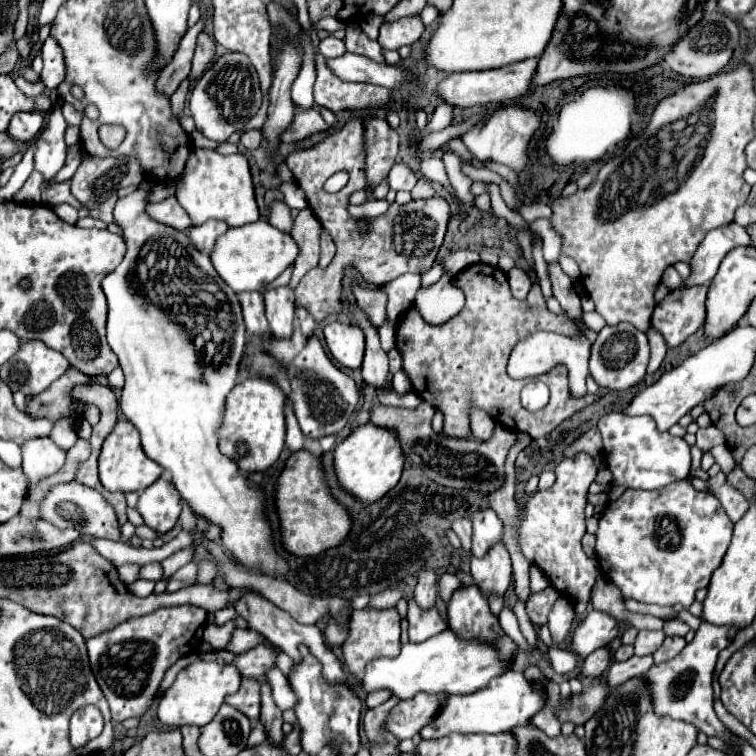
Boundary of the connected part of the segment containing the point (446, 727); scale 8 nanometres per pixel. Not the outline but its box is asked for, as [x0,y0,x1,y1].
[420,671,548,739]

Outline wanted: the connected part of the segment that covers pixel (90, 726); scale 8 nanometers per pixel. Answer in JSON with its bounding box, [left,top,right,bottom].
[70,705,102,747]

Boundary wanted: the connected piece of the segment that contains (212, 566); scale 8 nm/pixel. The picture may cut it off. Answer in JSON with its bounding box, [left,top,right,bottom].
[197,561,218,585]

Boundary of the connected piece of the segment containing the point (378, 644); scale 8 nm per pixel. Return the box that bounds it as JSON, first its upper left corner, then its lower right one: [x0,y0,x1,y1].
[342,609,400,677]

